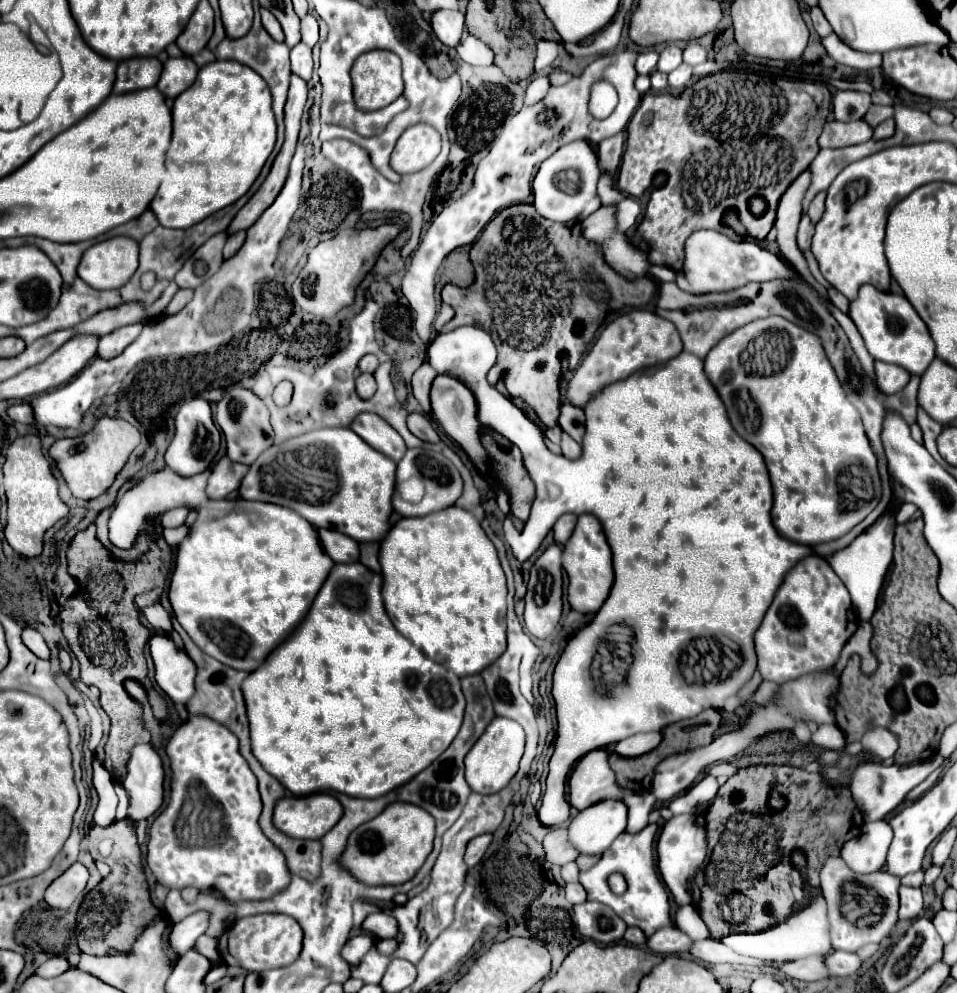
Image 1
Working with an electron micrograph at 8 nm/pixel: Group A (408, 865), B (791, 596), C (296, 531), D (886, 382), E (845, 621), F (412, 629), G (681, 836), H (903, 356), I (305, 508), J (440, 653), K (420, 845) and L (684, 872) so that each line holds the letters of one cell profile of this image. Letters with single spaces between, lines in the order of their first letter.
A K
B E
C
D
F J
G L
H
I

